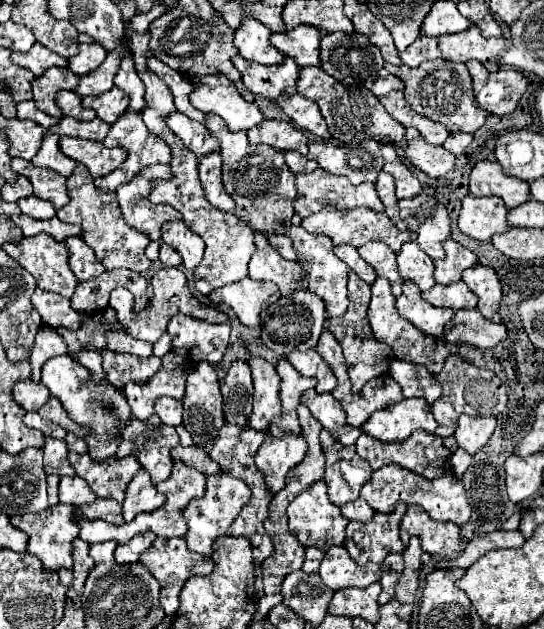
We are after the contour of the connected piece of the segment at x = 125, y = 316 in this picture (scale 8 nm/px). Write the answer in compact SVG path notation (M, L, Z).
M166 267L166 269L160 269L158 273L154 273L154 277L152 277L152 299L148 303L150 307L144 307L140 313L134 314L132 312L134 306L133 295L123 287L118 287L112 291L109 305L116 311L118 323L126 328L128 335L140 339L140 341L148 341L148 343L154 343L162 333L166 333L168 321L178 313L184 313L184 315L190 315L194 319L202 319L202 321L208 321L208 323L226 323L228 321L226 313L222 313L214 307L202 305L190 293L188 283L186 283L186 275L178 267Z

